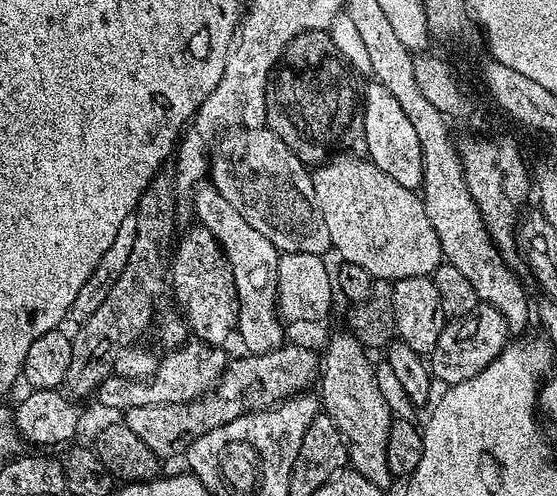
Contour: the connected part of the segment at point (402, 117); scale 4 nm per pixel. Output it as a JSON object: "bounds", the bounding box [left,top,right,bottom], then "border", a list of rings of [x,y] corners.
{"bounds":[361,83,423,190],"border":[[[372,83],[361,97],[363,114],[363,131],[361,141],[367,144],[366,156],[389,175],[389,179],[397,179],[401,187],[418,190],[423,184],[423,156],[421,155],[421,139],[417,139],[417,131],[413,123],[409,123],[409,115],[401,111],[401,103],[385,91],[385,87]]]}

